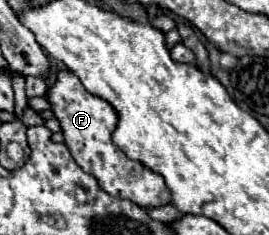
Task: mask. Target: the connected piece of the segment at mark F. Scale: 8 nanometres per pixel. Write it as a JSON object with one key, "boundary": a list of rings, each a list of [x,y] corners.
{"boundary":[[[69,69],[57,73],[55,83],[45,93],[49,109],[61,125],[65,145],[69,147],[75,163],[89,175],[99,181],[99,187],[113,197],[129,199],[139,207],[159,207],[171,201],[171,195],[165,187],[165,181],[155,171],[149,171],[143,163],[129,159],[121,149],[111,143],[111,133],[117,127],[115,109],[97,95],[85,91],[77,75]]]}

